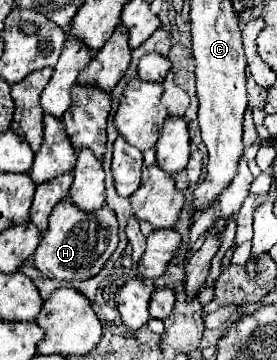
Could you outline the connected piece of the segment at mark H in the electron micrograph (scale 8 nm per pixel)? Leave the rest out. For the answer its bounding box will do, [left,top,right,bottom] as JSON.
[34,196,118,280]

